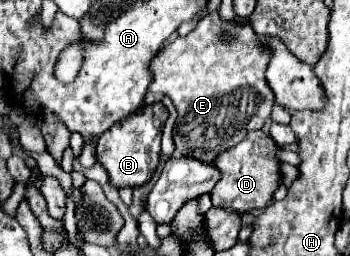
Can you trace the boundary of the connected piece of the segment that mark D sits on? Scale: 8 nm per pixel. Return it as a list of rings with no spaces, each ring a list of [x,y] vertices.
[[[252,131],[236,147],[220,153],[220,157],[216,157],[214,161],[216,169],[220,169],[220,181],[210,193],[212,205],[236,213],[264,209],[270,203],[274,189],[282,181],[278,171],[278,157],[276,157],[278,151],[280,149],[274,147],[270,135],[266,135],[264,131]]]

